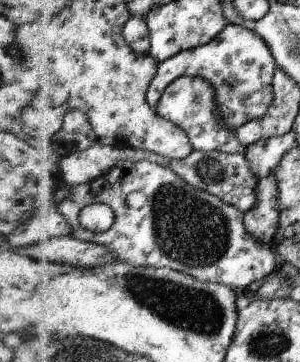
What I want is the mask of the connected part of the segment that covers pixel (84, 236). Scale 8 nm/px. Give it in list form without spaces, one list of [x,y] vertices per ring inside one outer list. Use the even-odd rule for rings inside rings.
[[[123,161],[119,165],[112,166],[105,174],[96,178],[93,182],[88,182],[86,185],[77,185],[72,188],[70,195],[66,196],[63,202],[63,207],[58,208],[61,214],[64,214],[72,224],[74,228],[74,235],[81,240],[91,241],[94,243],[99,243],[100,245],[105,245],[111,247],[114,253],[118,256],[118,260],[127,261],[135,265],[136,267],[148,267],[152,266],[155,268],[169,267],[190,275],[195,275],[198,279],[205,282],[223,283],[232,286],[236,290],[240,291],[246,286],[251,286],[253,282],[257,280],[263,280],[267,278],[269,274],[278,271],[277,267],[277,255],[278,252],[275,247],[267,246],[265,243],[260,243],[253,234],[250,234],[250,230],[246,225],[246,212],[243,212],[238,206],[232,205],[231,203],[225,202],[222,198],[217,195],[211,194],[207,191],[202,191],[201,189],[195,188],[191,183],[188,183],[182,176],[179,176],[171,167],[166,167],[165,165],[154,163],[150,161]],[[95,203],[105,203],[106,205],[112,206],[113,210],[116,212],[116,221],[111,230],[98,233],[94,230],[87,230],[81,222],[81,213],[92,204]]]

